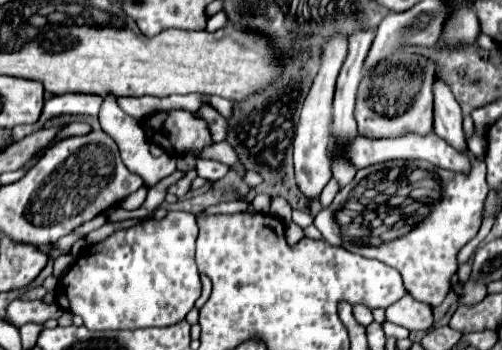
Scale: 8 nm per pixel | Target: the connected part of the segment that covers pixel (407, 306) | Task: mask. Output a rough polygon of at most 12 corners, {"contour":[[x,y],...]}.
{"contour":[[407,293],[387,307],[387,321],[427,331],[431,307]]}

